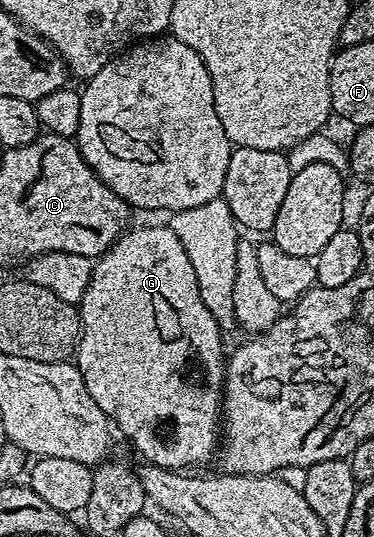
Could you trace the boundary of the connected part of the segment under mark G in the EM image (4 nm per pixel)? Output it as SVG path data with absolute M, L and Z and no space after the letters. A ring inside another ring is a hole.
M165 224L142 225L139 229L131 228L122 234L107 253L94 261L92 279L82 296L78 314L82 320L82 335L78 339L76 364L84 379L84 387L88 387L88 395L96 399L96 407L104 411L111 422L134 444L136 452L142 456L143 462L154 465L157 469L172 469L186 471L189 465L202 465L215 456L220 445L220 414L222 413L222 398L224 396L224 374L227 358L222 357L223 326L204 307L204 299L200 299L200 287L196 287L196 271L192 271L192 263L188 260L188 251L176 239L176 235Z

